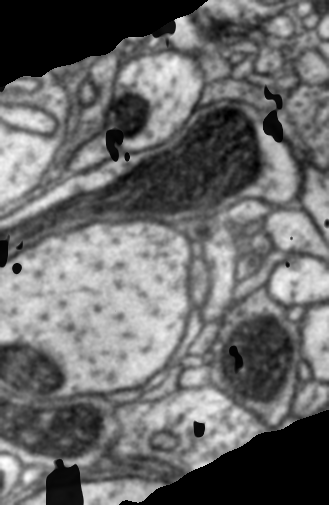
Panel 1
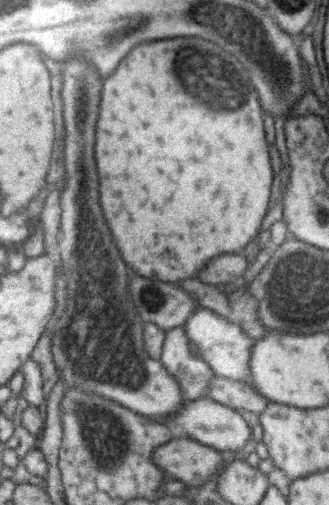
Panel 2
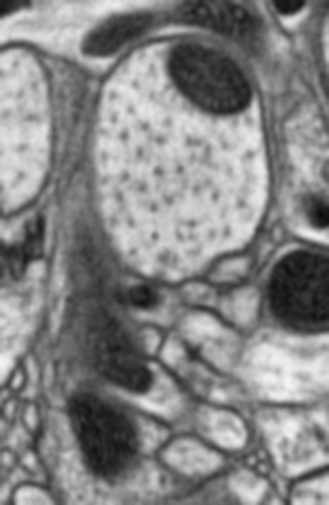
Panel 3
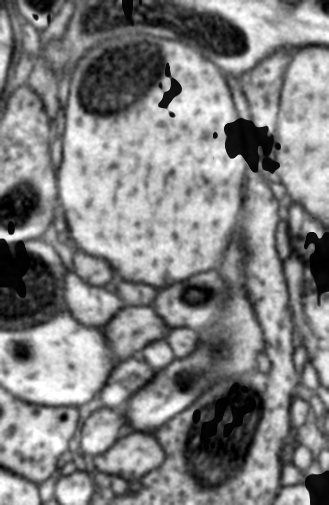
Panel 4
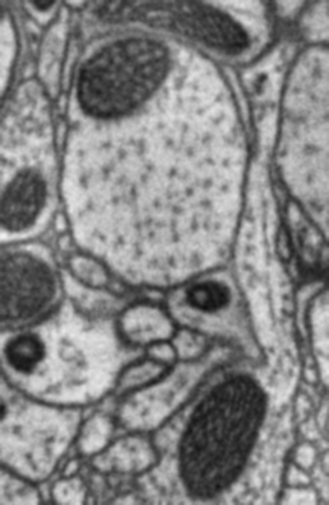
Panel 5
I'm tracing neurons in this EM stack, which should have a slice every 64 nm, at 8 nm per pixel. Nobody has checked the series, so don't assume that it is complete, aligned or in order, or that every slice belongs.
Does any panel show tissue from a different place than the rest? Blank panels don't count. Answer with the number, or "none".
none

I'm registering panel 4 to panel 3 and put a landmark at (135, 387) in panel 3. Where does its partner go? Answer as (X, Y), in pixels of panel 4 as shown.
(193, 387)

